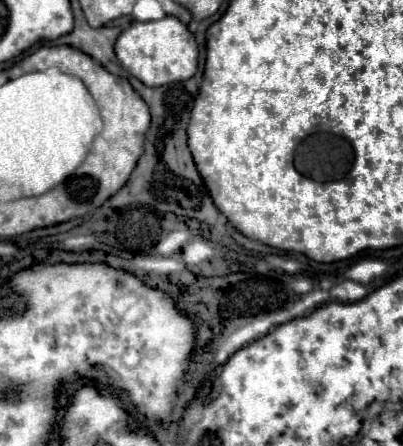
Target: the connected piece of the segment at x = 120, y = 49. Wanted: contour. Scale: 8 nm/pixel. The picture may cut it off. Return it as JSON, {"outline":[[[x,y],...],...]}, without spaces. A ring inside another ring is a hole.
{"outline":[[[163,17],[159,21],[131,23],[115,43],[115,55],[119,65],[147,87],[159,87],[167,83],[187,81],[197,71],[197,43],[189,29],[177,17]]]}

